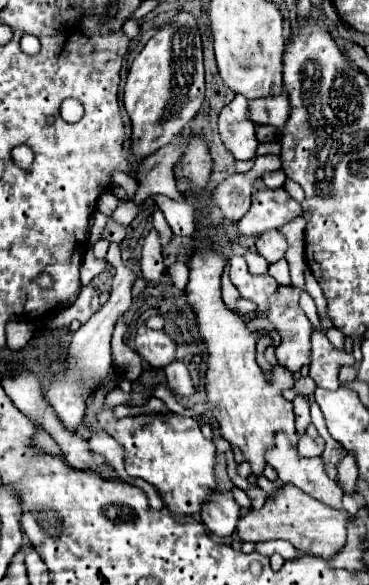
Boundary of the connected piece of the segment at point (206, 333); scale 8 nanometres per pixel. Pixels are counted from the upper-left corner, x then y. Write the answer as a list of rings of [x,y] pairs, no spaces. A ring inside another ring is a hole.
[[[214,246],[194,248],[190,258],[190,278],[184,288],[186,300],[196,314],[200,338],[206,344],[208,352],[208,370],[206,370],[208,403],[197,404],[190,409],[184,408],[178,404],[172,391],[165,385],[154,388],[154,397],[162,400],[171,412],[182,416],[197,416],[214,408],[222,436],[232,446],[242,450],[244,458],[252,464],[252,474],[258,476],[266,466],[264,452],[272,448],[276,432],[288,434],[292,444],[298,444],[292,404],[282,398],[282,390],[292,388],[296,380],[294,374],[286,368],[274,368],[272,376],[266,376],[256,364],[256,344],[260,338],[268,336],[268,332],[248,330],[244,318],[224,306],[220,298],[220,278],[224,274],[224,266],[226,258]]]

